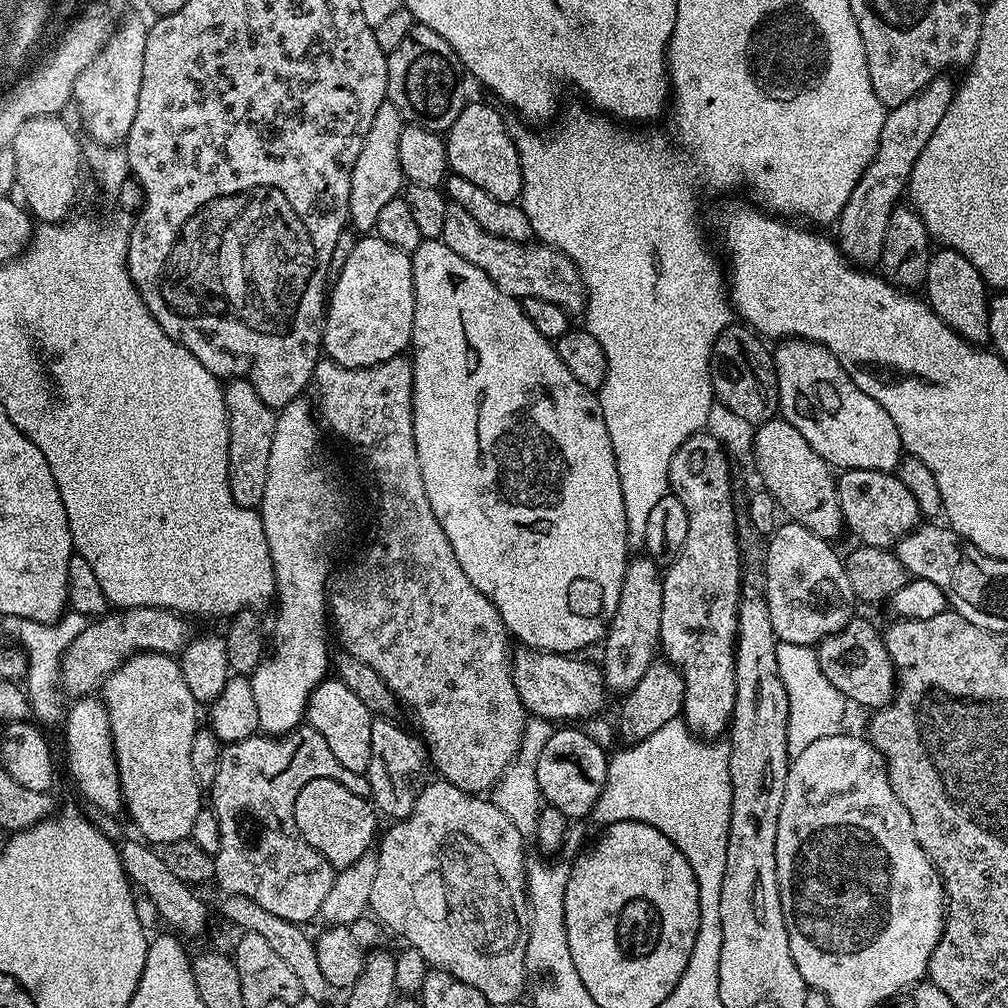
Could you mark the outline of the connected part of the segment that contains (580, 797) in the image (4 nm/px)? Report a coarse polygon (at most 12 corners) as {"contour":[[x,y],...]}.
{"contour":[[560,726],[538,754],[543,803],[591,817],[609,753],[580,726]]}

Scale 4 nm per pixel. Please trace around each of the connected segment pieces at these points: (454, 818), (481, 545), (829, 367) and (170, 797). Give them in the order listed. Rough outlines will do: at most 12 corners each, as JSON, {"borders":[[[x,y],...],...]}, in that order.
{"borders":[[[436,778],[371,915],[489,1005],[524,992],[525,837]],[[444,241],[412,253],[418,466],[525,648],[630,559],[591,392]],[[812,340],[772,352],[779,415],[833,469],[892,472],[898,426]],[[179,659],[104,677],[124,807],[152,846],[202,807],[198,705]]]}

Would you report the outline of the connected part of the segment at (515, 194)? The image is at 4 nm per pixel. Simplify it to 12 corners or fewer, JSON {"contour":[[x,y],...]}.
{"contour":[[465,103],[446,133],[448,166],[498,202],[521,199],[513,133]]}

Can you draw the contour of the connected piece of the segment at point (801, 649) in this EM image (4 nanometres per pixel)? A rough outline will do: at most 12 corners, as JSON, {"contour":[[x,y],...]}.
{"contour":[[777,643],[788,755],[841,735],[846,701],[816,648]]}

